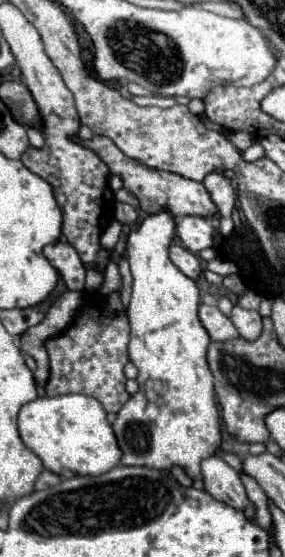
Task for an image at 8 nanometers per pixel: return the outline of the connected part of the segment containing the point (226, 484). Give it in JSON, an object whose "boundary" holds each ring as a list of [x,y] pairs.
{"boundary":[[[210,456],[202,460],[202,482],[204,490],[210,496],[232,508],[242,508],[248,518],[254,518],[254,506],[246,496],[246,490],[240,482],[240,474],[222,458]]]}

